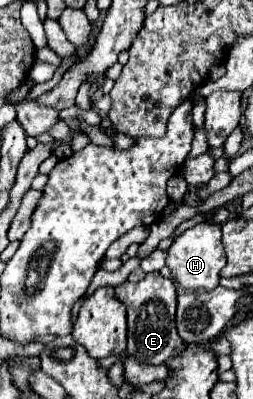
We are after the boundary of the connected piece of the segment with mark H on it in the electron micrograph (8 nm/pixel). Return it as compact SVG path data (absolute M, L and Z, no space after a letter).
M203 222L203 224L197 224L193 228L185 230L181 236L177 236L173 240L173 244L167 252L167 266L179 288L185 288L189 292L215 290L221 280L219 272L225 266L225 252L221 246L221 228L217 224Z

